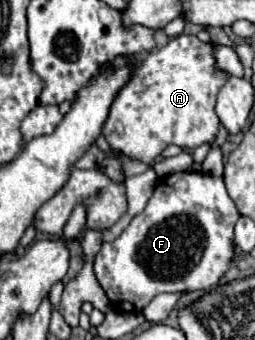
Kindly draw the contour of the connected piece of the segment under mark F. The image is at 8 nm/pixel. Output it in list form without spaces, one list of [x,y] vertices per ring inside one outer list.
[[[187,170],[161,178],[145,210],[117,240],[105,242],[95,258],[95,276],[113,308],[141,312],[161,292],[207,292],[217,286],[233,260],[233,226],[239,216],[219,176]]]

